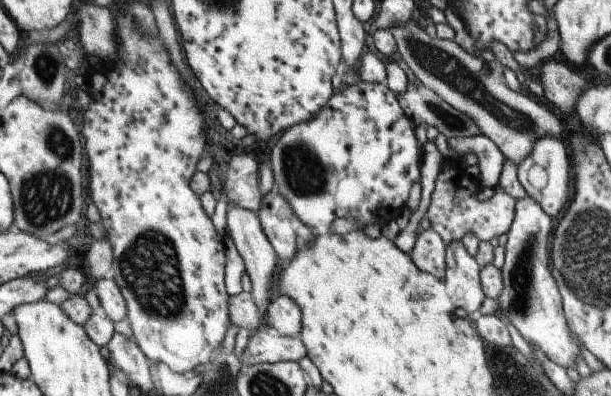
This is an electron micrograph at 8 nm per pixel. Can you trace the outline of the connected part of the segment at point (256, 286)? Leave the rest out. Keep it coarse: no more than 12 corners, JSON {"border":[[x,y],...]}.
{"border":[[229,203],[225,235],[234,243],[263,317],[276,253],[257,213]]}

